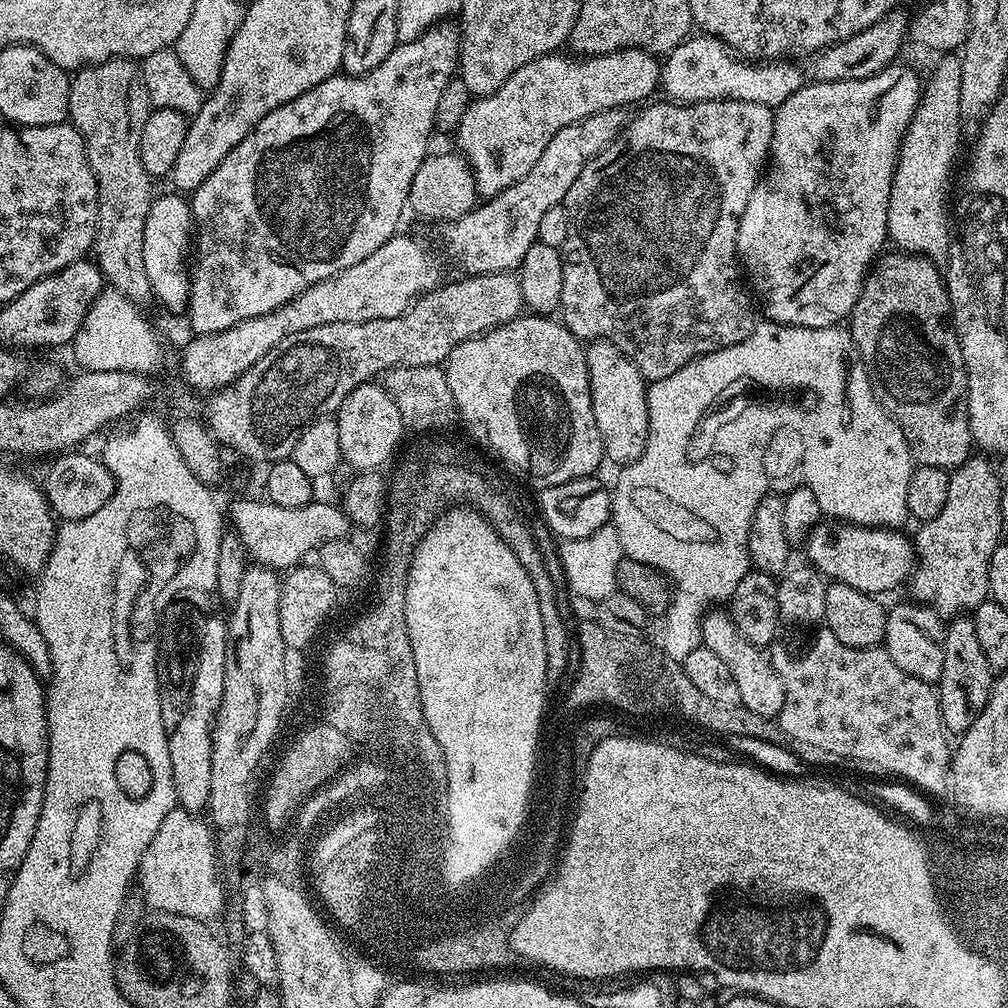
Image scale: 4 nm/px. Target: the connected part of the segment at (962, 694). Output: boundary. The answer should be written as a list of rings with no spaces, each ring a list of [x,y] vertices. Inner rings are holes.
[[[961,614],[949,619],[944,629],[944,657],[938,681],[940,709],[949,733],[962,734],[971,726],[990,698],[993,679],[994,673],[986,662],[986,654],[982,654],[971,615]]]

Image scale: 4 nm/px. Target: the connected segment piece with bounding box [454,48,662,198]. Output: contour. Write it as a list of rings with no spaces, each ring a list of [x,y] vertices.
[[[627,48],[587,58],[577,58],[572,54],[560,55],[564,54],[539,56],[526,62],[526,66],[510,74],[510,78],[493,96],[473,99],[466,114],[462,114],[460,127],[454,133],[455,147],[472,167],[476,190],[481,197],[497,196],[502,190],[526,178],[526,174],[530,174],[533,169],[534,162],[542,158],[542,150],[546,150],[550,138],[554,138],[554,134],[558,134],[562,126],[577,124],[582,118],[590,118],[590,114],[598,114],[602,110],[624,108],[628,104],[639,105],[649,99],[647,96],[652,91],[660,88],[661,61],[653,53],[644,52],[640,48]]]

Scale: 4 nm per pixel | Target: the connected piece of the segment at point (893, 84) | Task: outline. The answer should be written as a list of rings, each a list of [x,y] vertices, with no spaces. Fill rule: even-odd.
[[[899,63],[891,64],[889,68],[884,68],[878,74],[865,80],[839,80],[821,84],[809,82],[802,90],[790,94],[790,98],[786,98],[786,102],[782,102],[779,108],[775,109],[771,163],[767,165],[760,181],[754,186],[754,194],[750,194],[750,202],[746,202],[746,210],[738,226],[736,255],[743,271],[749,277],[753,276],[750,284],[754,292],[756,287],[755,295],[758,300],[760,295],[761,302],[768,304],[764,308],[763,315],[776,324],[789,324],[795,328],[834,328],[841,322],[847,321],[852,315],[853,306],[858,302],[858,294],[864,285],[864,277],[868,275],[869,268],[885,247],[883,244],[886,244],[888,240],[886,226],[888,199],[892,189],[892,175],[896,172],[896,162],[900,158],[900,141],[908,132],[912,116],[920,105],[922,91],[922,80],[919,80],[910,69],[900,67]]]

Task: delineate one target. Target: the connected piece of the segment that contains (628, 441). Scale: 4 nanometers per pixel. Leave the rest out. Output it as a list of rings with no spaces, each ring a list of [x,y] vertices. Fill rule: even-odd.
[[[594,340],[586,348],[586,370],[590,374],[590,396],[594,406],[594,422],[602,434],[602,446],[607,463],[623,466],[638,462],[646,450],[650,434],[648,413],[648,384],[618,346],[608,340]]]

